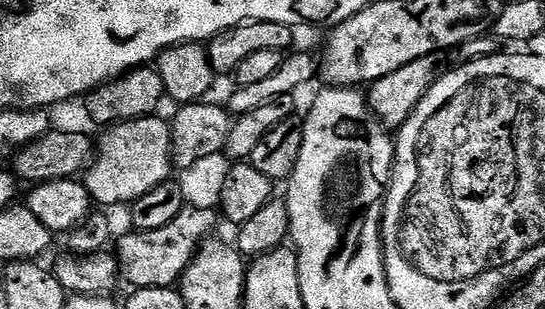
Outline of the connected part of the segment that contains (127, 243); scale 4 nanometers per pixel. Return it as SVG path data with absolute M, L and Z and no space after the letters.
M186 207L166 227L158 231L142 233L131 231L120 241L120 246L114 249L114 256L120 262L120 275L126 282L132 284L133 290L146 287L162 287L171 289L183 277L196 257L201 245L213 236L212 228L216 225L217 214L213 210L198 210Z

